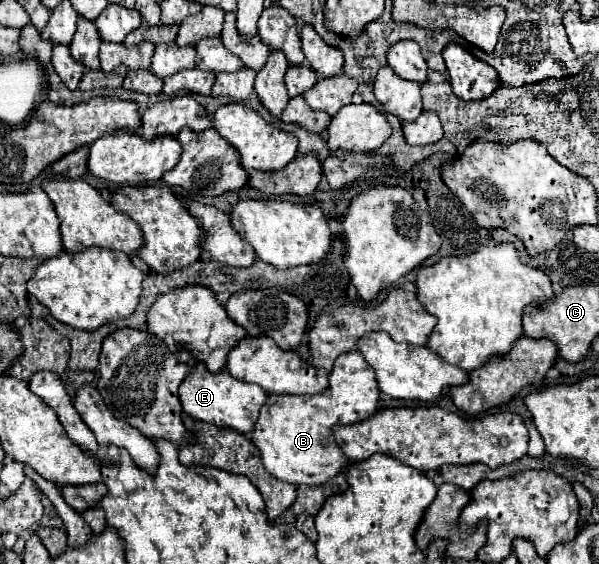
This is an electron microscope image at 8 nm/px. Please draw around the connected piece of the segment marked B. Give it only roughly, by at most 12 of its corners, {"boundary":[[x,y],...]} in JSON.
{"boundary":[[358,351],[314,395],[268,395],[250,433],[264,469],[322,485],[348,459],[330,427],[378,409]]}

